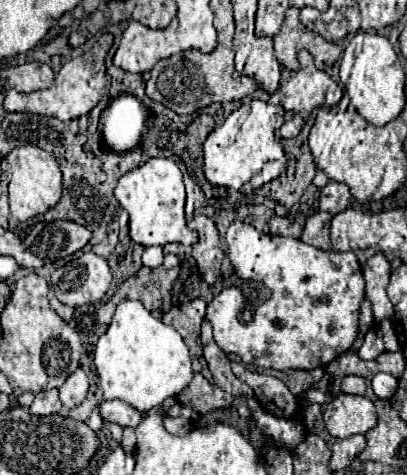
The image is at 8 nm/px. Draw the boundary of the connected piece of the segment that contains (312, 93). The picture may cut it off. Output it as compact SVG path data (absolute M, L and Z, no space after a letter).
M302 50L298 54L298 60L300 60L300 70L292 74L292 78L288 80L288 84L284 86L282 90L282 106L286 112L292 112L292 120L284 122L284 126L280 128L280 134L282 138L294 138L298 136L300 128L304 126L304 122L308 120L308 116L312 114L314 108L320 108L320 106L332 106L332 104L338 104L340 98L342 98L342 88L322 70L318 70L312 62L312 56L310 52Z

